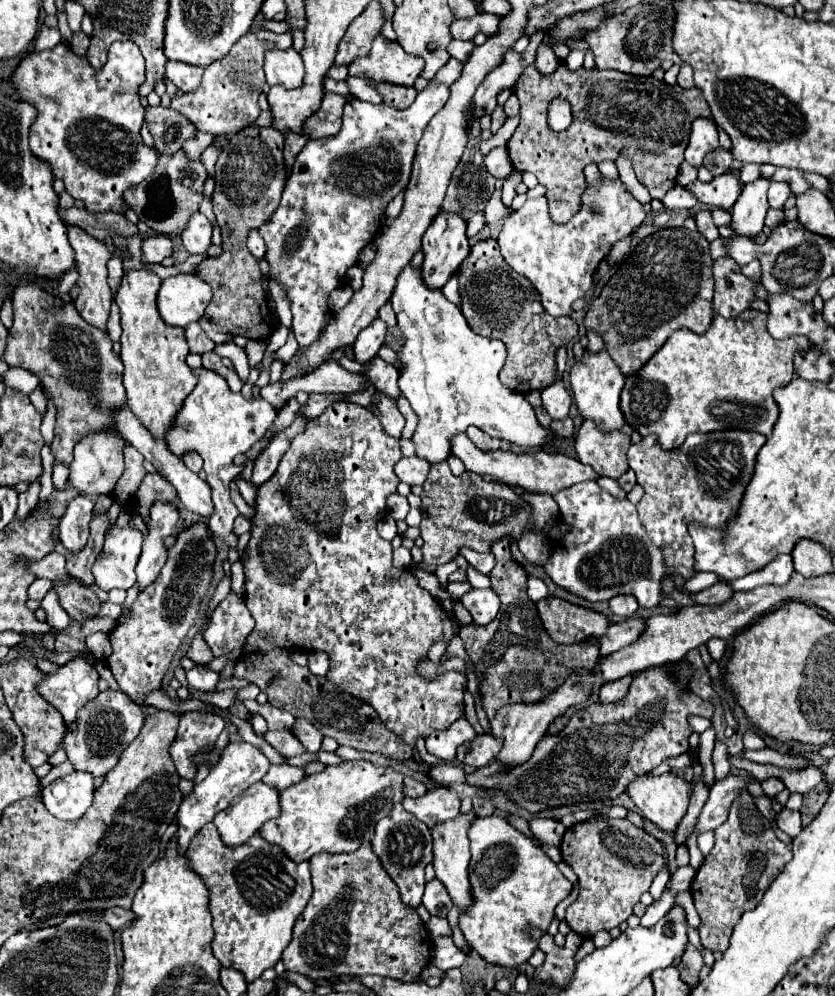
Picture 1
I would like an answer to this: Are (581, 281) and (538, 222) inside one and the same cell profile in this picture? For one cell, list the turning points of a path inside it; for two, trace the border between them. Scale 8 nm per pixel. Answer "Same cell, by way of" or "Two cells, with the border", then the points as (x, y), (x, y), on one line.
Same cell, by way of (564, 258)

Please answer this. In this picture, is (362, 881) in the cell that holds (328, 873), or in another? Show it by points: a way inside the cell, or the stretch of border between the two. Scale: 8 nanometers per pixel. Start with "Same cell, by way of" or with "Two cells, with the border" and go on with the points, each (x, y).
Same cell, by way of (344, 874)

